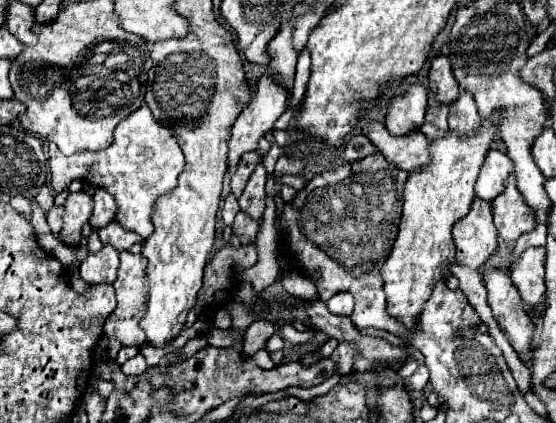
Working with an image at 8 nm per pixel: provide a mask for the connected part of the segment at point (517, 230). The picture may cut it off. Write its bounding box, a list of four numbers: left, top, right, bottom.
[491,173,535,243]

